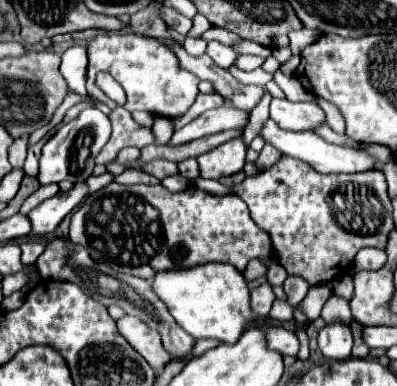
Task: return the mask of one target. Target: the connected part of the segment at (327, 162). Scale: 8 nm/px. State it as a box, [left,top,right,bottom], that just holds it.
[259,120,381,172]

